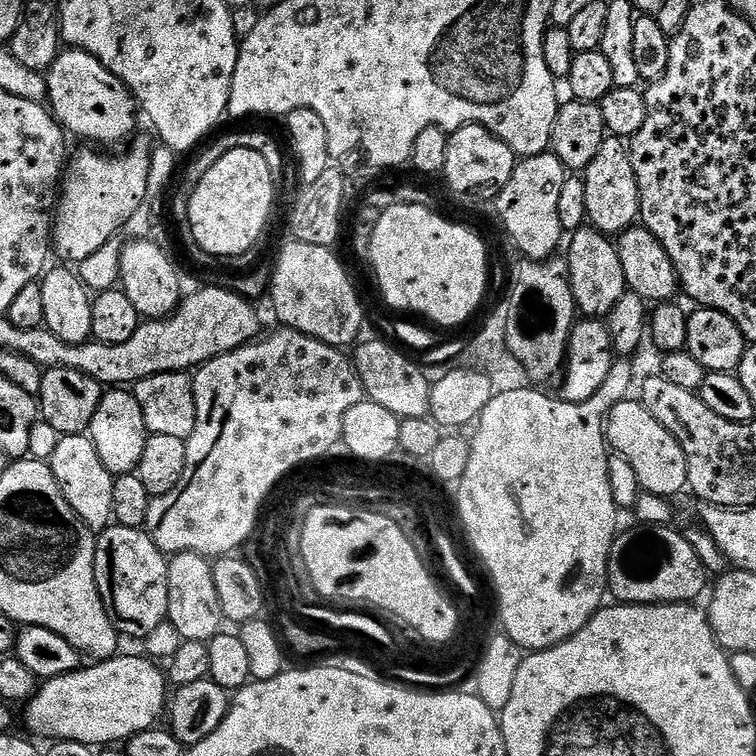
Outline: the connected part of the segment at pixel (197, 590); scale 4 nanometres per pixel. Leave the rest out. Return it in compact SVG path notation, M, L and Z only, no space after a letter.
M183 552L168 562L168 618L167 623L178 630L181 641L207 645L220 633L226 621L222 614L222 602L218 602L218 589L214 587L213 561L197 552Z

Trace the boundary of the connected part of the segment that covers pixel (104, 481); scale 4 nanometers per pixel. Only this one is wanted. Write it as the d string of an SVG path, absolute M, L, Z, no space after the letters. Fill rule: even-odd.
M61 436L51 458L52 473L74 514L82 518L82 522L93 533L99 534L113 523L114 510L114 477L106 466L102 466L102 458L98 458L98 450L94 447L91 436Z

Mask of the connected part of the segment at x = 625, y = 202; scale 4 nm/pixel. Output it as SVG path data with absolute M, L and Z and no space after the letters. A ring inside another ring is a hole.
M605 135L594 162L585 168L582 177L586 190L587 223L599 232L619 234L633 227L640 219L638 178L634 176L634 162L629 141Z

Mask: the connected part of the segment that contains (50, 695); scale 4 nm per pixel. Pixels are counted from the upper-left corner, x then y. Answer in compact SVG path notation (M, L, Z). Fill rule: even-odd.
M117 654L111 660L101 660L81 666L75 672L65 676L56 676L52 680L43 681L37 687L36 695L27 701L23 709L24 720L28 728L33 732L31 735L49 736L49 741L59 742L69 740L89 746L116 746L121 742L127 742L133 736L149 732L151 728L157 727L160 715L165 715L166 705L170 700L170 688L164 681L164 672L159 663L153 662L147 655L124 656Z

